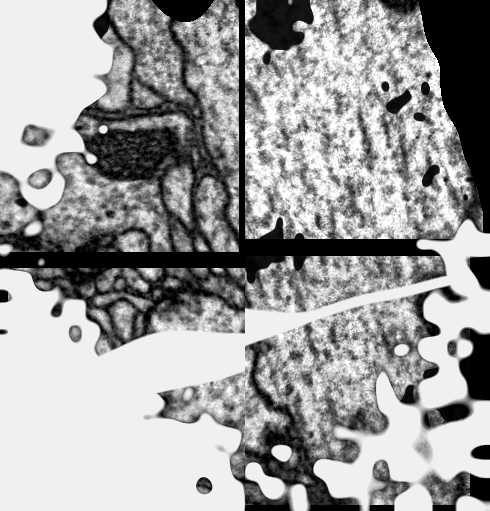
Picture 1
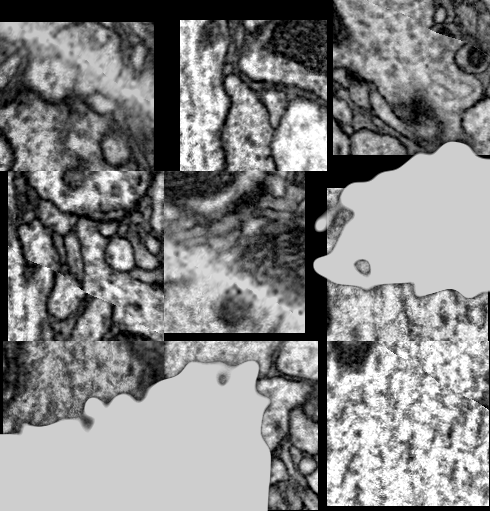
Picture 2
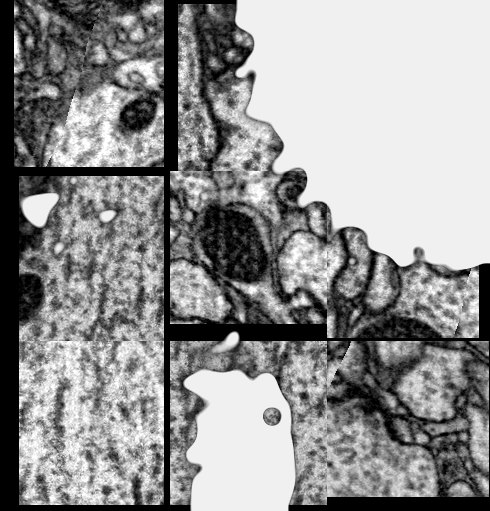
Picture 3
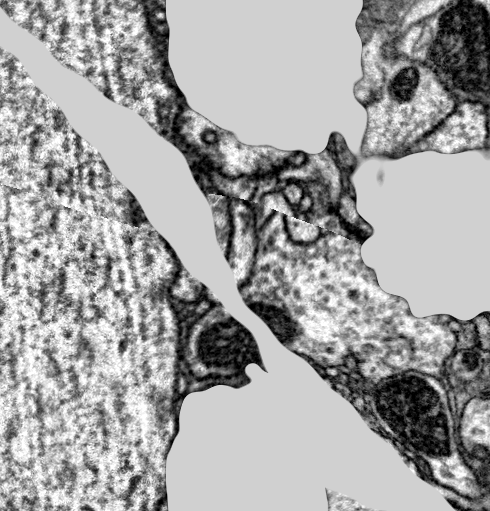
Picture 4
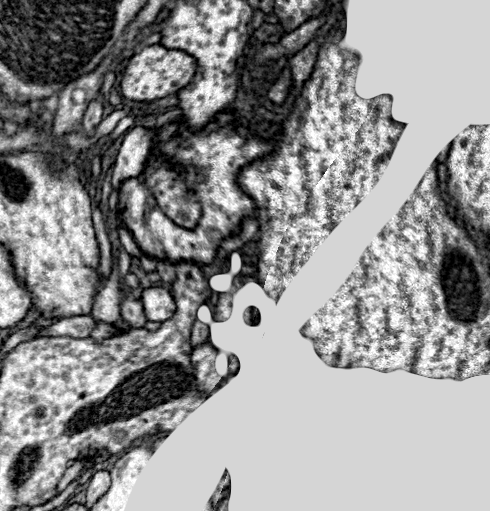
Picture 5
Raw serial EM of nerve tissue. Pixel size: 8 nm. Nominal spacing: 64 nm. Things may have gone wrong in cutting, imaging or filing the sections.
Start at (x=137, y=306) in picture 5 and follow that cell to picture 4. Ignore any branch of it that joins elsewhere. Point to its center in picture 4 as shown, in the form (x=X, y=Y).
(x=293, y=191)

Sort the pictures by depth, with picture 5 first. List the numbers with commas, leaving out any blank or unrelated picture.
5, 2, 1, 3, 4

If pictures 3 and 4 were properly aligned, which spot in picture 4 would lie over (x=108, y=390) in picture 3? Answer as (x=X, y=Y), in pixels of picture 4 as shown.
(x=87, y=419)

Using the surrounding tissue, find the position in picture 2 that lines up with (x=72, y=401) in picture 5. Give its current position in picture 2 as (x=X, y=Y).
(x=381, y=26)

